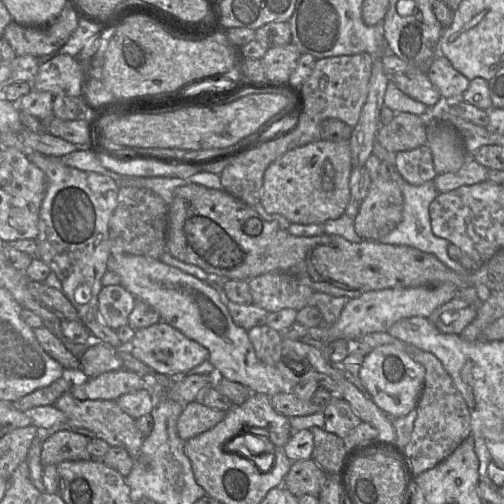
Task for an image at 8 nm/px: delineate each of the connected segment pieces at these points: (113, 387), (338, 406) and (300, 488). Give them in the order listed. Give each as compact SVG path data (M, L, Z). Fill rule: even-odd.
M81 369L78 372L66 372L66 375L73 383L69 393L80 400L116 401L120 396L127 393L159 387L159 383L153 375L140 376L125 369L105 372L94 378L87 378Z
M332 395L332 400L323 409L324 430L334 433L342 439L362 421L351 406L340 396Z
M312 459L292 462L283 485L293 495L318 495L327 480L327 474Z

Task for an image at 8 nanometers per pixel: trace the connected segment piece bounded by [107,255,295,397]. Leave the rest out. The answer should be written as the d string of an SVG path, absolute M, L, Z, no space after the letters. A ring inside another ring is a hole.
M142 255L110 256L107 270L116 272L121 278L120 284L135 298L155 308L161 320L205 346L218 376L239 382L253 393L263 393L270 397L280 392L292 392L292 386L295 385L286 381L275 365L267 365L258 359L248 331L233 321L219 292L208 283L160 259Z

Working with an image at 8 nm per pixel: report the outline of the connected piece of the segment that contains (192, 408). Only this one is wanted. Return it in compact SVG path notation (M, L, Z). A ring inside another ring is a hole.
M197 401L184 405L177 422L179 436L188 440L217 425L224 419L226 411L207 407Z

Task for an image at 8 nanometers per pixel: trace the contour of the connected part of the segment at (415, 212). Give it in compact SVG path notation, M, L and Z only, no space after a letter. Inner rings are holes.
M400 174L397 182L404 199L402 220L398 226L387 236L380 239L380 243L394 246L408 246L419 251L429 253L437 257L445 266L460 275L466 275L470 271L448 256L448 247L451 242L435 236L431 229L429 206L439 194L433 181L428 181L420 186L409 184Z

